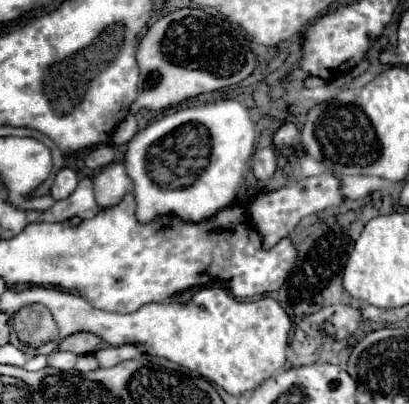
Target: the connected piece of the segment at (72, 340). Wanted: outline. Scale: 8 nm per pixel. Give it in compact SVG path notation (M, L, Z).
M79 331L79 333L73 333L73 335L65 337L63 341L59 341L57 351L71 351L75 355L87 355L87 353L95 353L99 345L101 345L101 337L97 337L89 331Z

